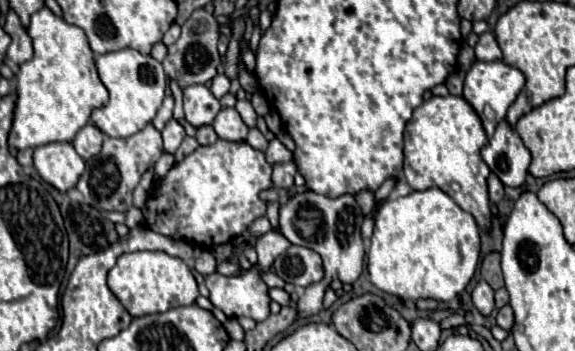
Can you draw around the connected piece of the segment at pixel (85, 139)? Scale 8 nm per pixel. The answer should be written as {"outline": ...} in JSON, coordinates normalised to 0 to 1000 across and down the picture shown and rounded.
{"outline":[[[153,348],[136,382],[132,393],[125,399],[129,410],[129,427],[146,450],[146,456],[157,456],[160,444],[167,444],[177,422],[177,399],[181,399],[181,382],[160,353]]]}

